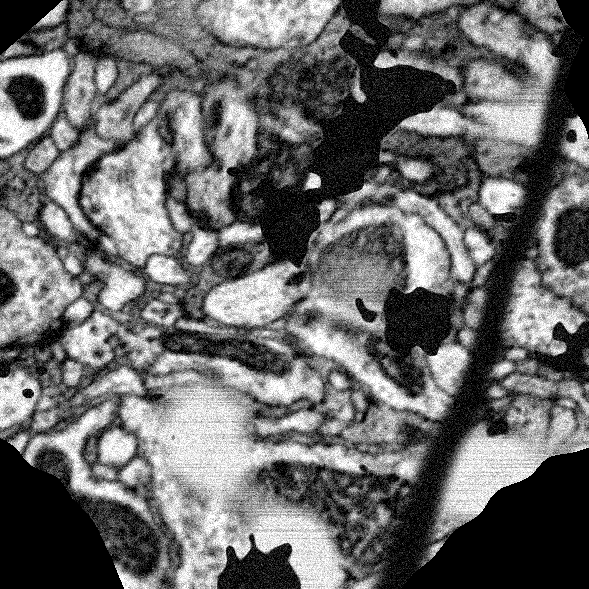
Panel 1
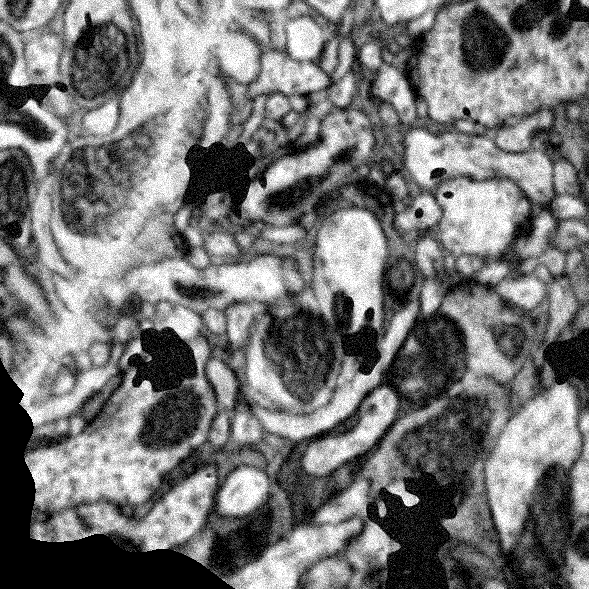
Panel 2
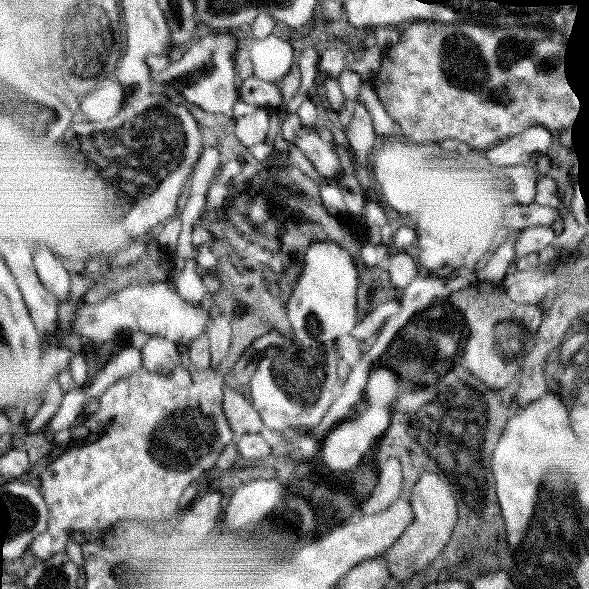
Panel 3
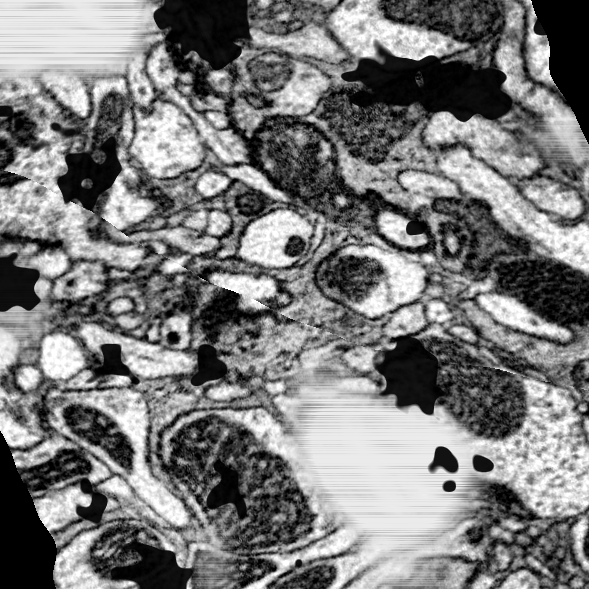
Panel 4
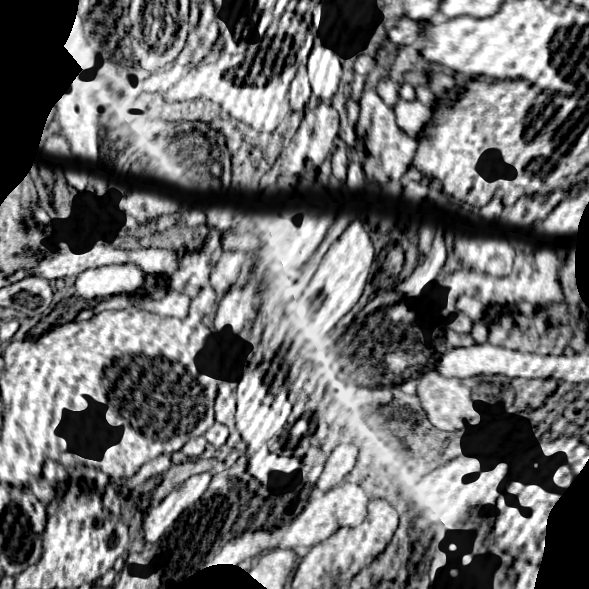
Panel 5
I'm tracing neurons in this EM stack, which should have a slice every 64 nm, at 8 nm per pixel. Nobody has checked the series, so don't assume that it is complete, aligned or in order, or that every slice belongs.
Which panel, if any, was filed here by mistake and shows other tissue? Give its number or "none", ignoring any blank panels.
none

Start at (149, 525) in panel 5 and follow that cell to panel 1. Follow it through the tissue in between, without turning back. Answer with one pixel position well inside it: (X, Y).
(507, 201)

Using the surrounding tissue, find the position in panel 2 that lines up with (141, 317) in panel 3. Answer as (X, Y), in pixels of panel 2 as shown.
(154, 287)

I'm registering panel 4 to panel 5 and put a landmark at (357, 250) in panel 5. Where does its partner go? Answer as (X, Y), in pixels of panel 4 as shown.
(260, 237)

